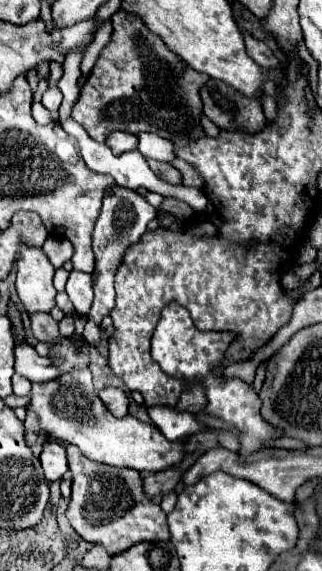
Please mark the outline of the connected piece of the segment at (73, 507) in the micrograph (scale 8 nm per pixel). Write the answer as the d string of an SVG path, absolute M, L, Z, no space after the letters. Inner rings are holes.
M66 446L68 466L72 472L72 496L66 518L72 528L88 542L102 544L108 554L124 552L142 540L168 540L166 514L158 504L148 500L142 492L142 478L138 470L114 468L88 460L74 446Z

